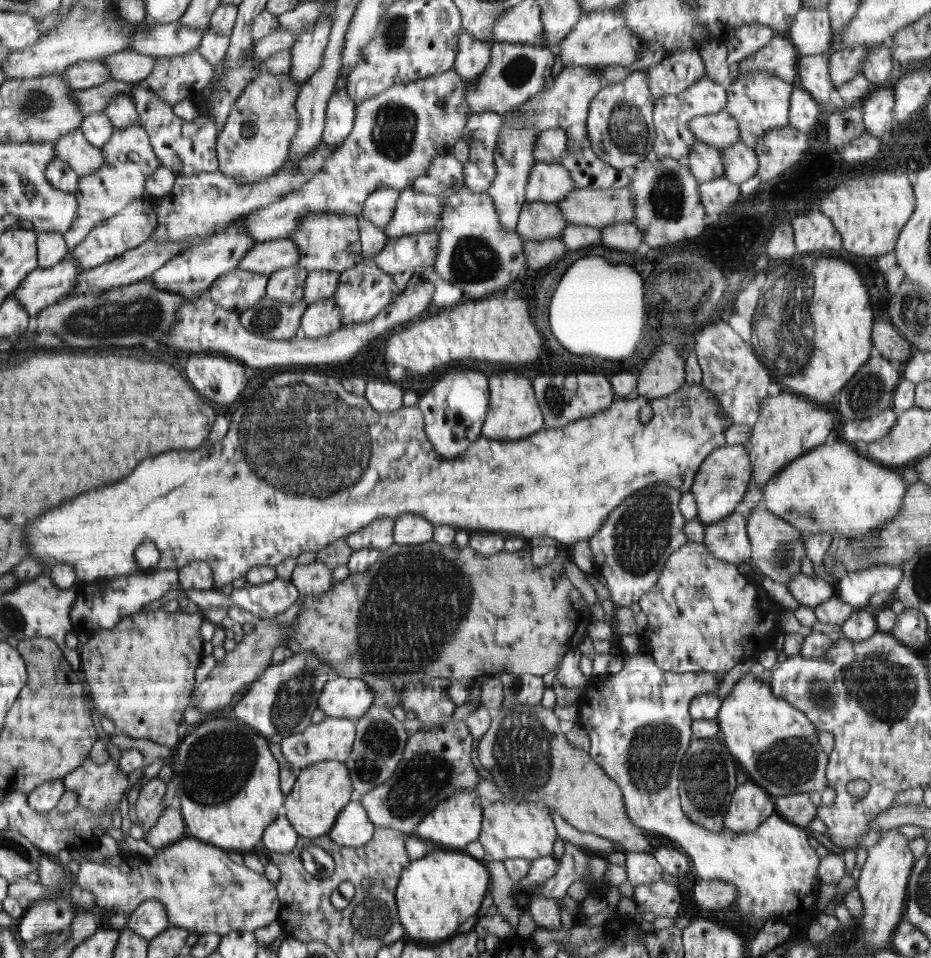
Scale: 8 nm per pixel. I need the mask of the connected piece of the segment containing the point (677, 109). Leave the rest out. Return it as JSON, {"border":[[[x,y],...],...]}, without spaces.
{"border":[[[708,76],[698,79],[692,86],[675,95],[660,97],[656,100],[653,109],[653,123],[656,136],[652,143],[652,148],[657,154],[657,158],[674,158],[679,160],[682,156],[687,156],[697,138],[689,130],[688,124],[691,118],[704,116],[705,114],[716,114],[724,110],[727,105],[727,88],[710,80]]]}

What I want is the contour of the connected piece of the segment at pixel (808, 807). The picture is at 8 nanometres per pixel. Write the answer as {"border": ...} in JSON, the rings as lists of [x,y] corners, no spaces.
{"border":[[[809,793],[775,797],[774,802],[776,812],[799,827],[807,826],[810,820],[814,820],[819,807],[810,801]]]}

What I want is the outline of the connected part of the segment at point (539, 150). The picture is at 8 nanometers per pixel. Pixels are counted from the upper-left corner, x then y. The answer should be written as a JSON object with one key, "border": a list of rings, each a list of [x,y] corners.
{"border":[[[563,128],[539,131],[533,155],[535,162],[556,164],[562,161],[567,152],[568,136]]]}

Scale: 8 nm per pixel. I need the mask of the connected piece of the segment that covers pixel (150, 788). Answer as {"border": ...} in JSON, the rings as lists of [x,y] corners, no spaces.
{"border":[[[152,776],[151,780],[139,790],[135,808],[137,820],[145,832],[144,838],[164,813],[164,808],[166,808],[166,806],[162,806],[164,794],[166,794],[166,784],[162,780],[158,780],[157,776]]]}

